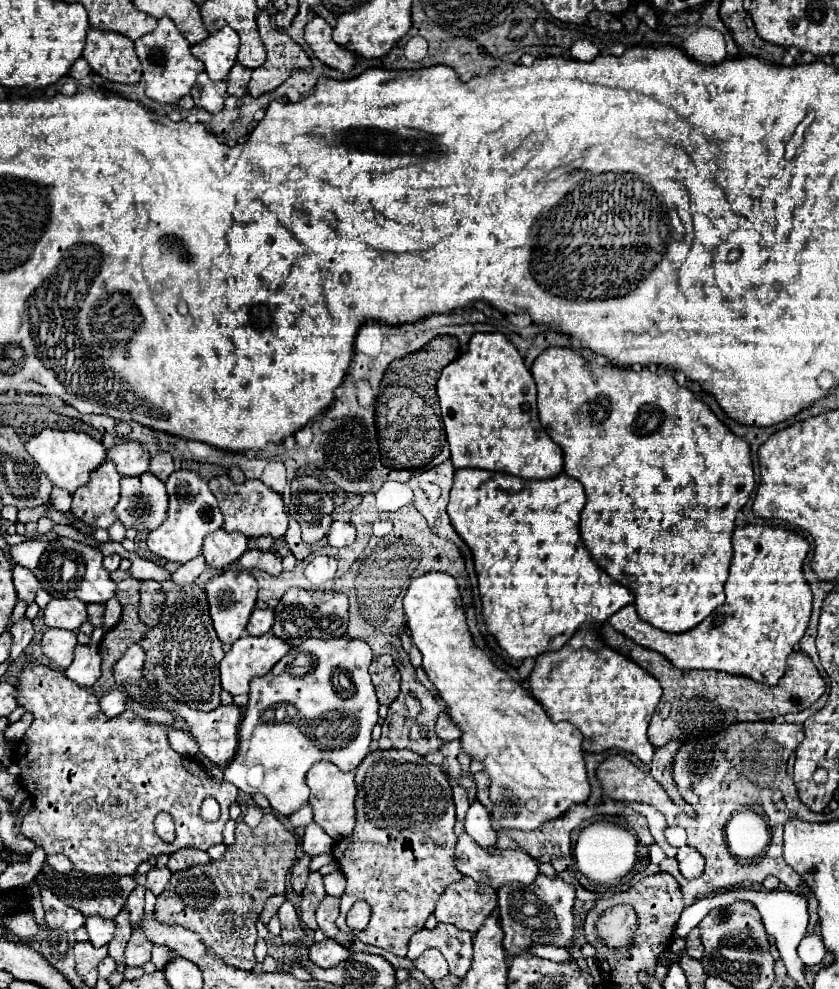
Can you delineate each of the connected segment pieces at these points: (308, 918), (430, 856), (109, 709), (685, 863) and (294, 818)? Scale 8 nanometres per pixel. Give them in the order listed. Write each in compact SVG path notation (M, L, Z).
M310 872L306 888L302 892L302 902L300 902L300 918L310 930L316 930L314 914L316 914L318 904L324 900L324 896L326 896L326 892L324 892L322 874L320 872Z
M376 750L368 754L364 764L356 768L356 786L356 832L334 846L334 856L348 880L348 886L342 894L338 928L348 932L346 914L356 902L364 900L372 908L372 918L362 932L356 932L356 938L364 944L390 950L396 956L406 956L410 936L418 932L424 926L426 918L434 912L438 896L446 890L446 886L462 880L462 874L454 866L456 834L452 830L452 788L448 776L440 772L438 766L426 762L426 758L410 750Z
M114 688L110 690L108 694L104 694L100 698L100 710L108 716L108 718L114 718L114 716L120 716L124 712L124 700L126 700L126 692Z
M682 846L678 848L676 858L680 862L680 872L684 878L698 878L704 872L704 858L696 848Z
M308 804L302 806L298 812L294 812L290 816L290 822L292 822L292 826L308 826L308 824L312 824L312 808L308 808Z

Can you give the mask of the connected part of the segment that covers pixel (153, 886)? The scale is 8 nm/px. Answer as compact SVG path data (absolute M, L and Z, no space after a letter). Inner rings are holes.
M154 866L148 874L146 874L146 878L148 878L148 882L146 882L146 888L148 890L152 890L156 896L164 890L164 886L166 886L166 882L170 880L170 870L166 868L166 866L162 866L162 868L158 868L158 866Z

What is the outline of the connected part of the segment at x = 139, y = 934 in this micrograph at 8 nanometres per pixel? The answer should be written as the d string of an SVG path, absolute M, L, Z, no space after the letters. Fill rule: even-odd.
M134 928L128 944L126 944L126 966L144 966L150 960L150 950L152 942L146 938L142 928Z

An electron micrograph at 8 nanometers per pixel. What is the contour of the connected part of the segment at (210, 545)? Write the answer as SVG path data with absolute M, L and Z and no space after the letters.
M222 528L216 530L208 540L204 540L202 554L210 568L226 568L228 564L236 562L248 550L248 538L240 532L224 532Z

